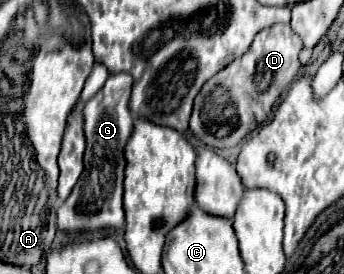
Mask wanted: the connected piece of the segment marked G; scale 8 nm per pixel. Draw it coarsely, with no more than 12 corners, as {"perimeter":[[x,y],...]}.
{"perimeter":[[132,78],[84,106],[84,172],[56,210],[64,232],[124,224]]}

